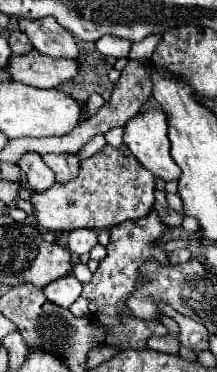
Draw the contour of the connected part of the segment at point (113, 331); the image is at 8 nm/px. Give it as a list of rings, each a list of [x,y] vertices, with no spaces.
[[[151,209],[151,215],[145,215],[143,219],[121,223],[119,227],[111,229],[111,243],[109,243],[109,255],[105,257],[103,265],[97,269],[93,279],[83,285],[81,297],[89,299],[89,315],[93,321],[103,325],[107,331],[105,345],[113,345],[117,349],[145,349],[147,339],[153,335],[165,335],[167,327],[157,321],[143,321],[135,317],[129,307],[127,299],[137,291],[139,279],[141,279],[141,265],[145,261],[157,259],[163,265],[169,265],[167,253],[161,247],[155,247],[155,243],[161,241],[161,237],[169,231],[169,227],[163,227],[163,221],[159,215],[155,215],[155,209]]]

